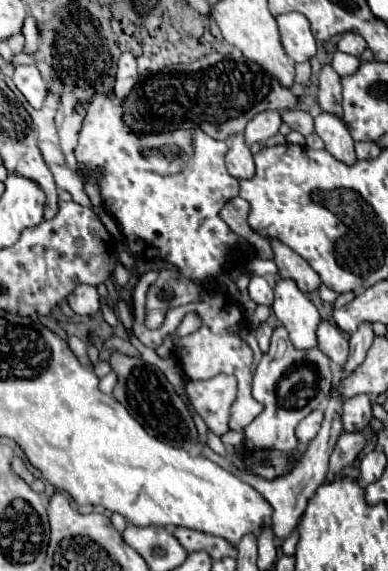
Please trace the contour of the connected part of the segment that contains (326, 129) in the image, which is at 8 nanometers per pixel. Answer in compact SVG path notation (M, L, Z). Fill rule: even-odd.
M322 111L314 119L314 125L316 125L318 137L326 143L326 151L330 151L330 155L334 155L334 159L338 159L346 165L356 163L354 141L352 141L352 137L350 137L350 133L340 117Z

